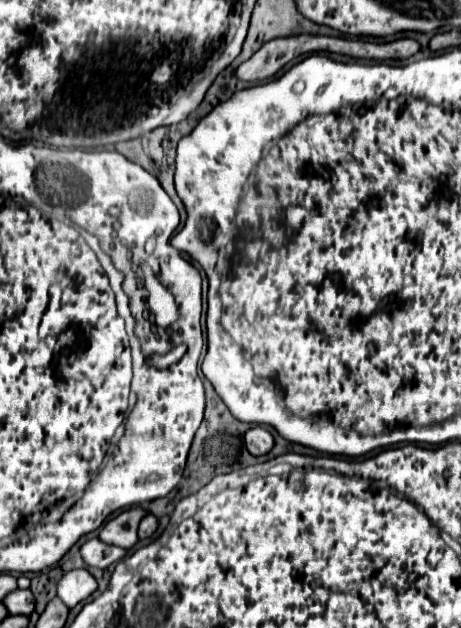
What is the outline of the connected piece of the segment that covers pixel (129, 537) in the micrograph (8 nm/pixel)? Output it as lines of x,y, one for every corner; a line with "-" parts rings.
140,506
124,510
122,514
112,518
110,522
106,522
106,526
100,530
100,540
120,546
120,548
132,548
138,540
138,534
136,534
138,524
146,514
148,514
148,510
144,510

